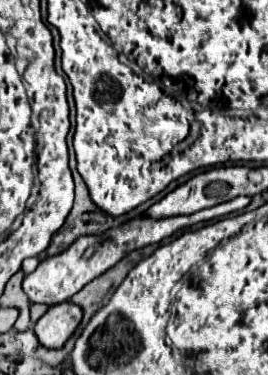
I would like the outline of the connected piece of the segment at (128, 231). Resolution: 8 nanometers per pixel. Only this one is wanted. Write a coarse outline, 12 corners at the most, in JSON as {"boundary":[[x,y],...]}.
{"boundary":[[236,197],[194,215],[136,217],[80,235],[24,277],[32,303],[68,301],[134,249],[244,209]]}

